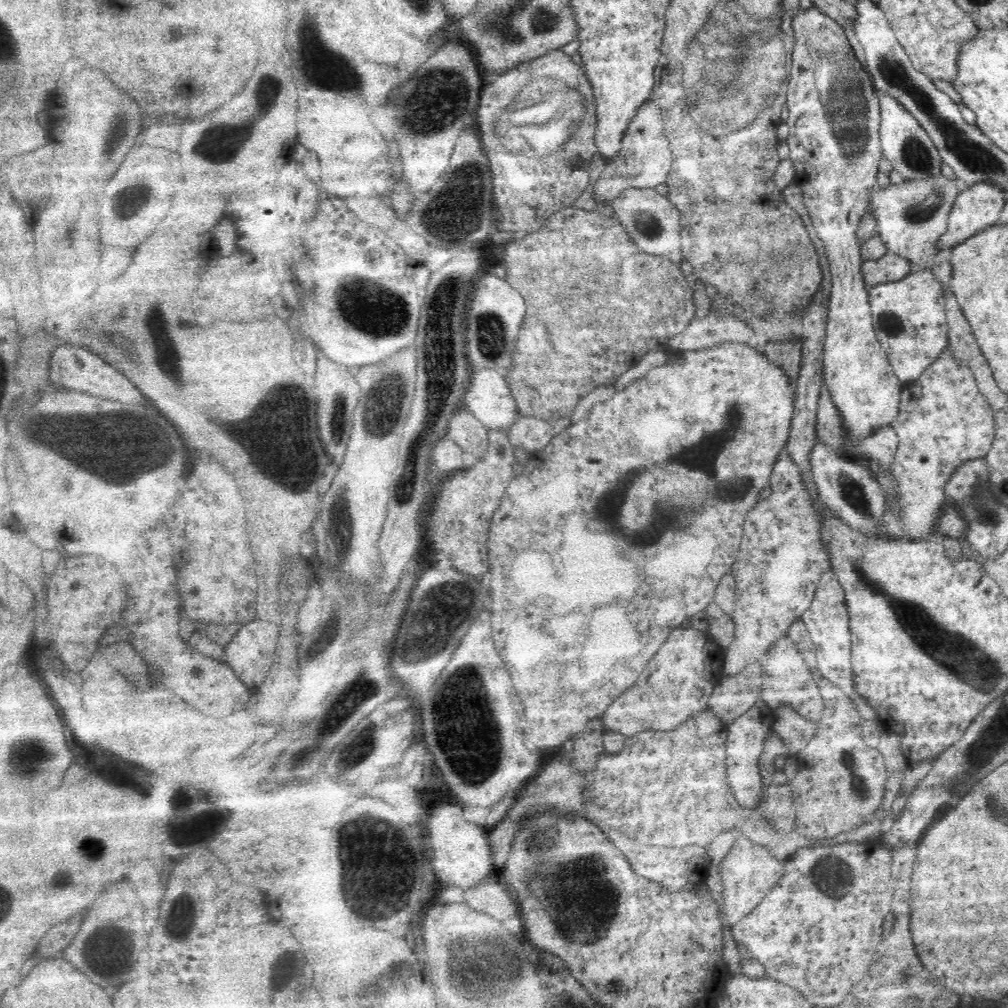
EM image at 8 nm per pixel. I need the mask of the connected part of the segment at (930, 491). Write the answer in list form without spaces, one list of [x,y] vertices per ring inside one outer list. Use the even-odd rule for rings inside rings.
[[[948,346],[920,378],[904,384],[906,394],[892,424],[900,444],[890,466],[896,492],[894,498],[885,494],[886,508],[879,536],[908,541],[930,538],[941,508],[948,501],[945,484],[951,474],[963,462],[985,458],[989,453],[994,440],[995,414],[989,402],[984,402],[972,371],[962,364]]]

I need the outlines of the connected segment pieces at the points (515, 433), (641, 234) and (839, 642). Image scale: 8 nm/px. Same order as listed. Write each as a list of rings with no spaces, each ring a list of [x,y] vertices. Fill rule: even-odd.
[[[520,415],[514,426],[508,432],[513,448],[522,450],[544,450],[556,434],[560,434],[566,426],[570,426],[571,417],[554,417],[554,420],[544,420],[536,417]]]
[[[646,187],[624,189],[612,202],[611,209],[642,252],[663,256],[676,264],[685,265],[681,253],[681,214],[663,190],[660,192]]]
[[[832,570],[822,574],[822,578],[818,582],[816,596],[812,600],[812,606],[802,614],[802,620],[806,622],[806,628],[812,636],[812,642],[818,646],[816,648],[816,660],[818,660],[819,673],[851,698],[858,714],[864,721],[873,720],[876,722],[876,720],[880,720],[878,714],[876,714],[876,709],[866,702],[866,698],[862,698],[854,690],[854,674],[852,674],[852,666],[850,666],[850,640],[852,638],[850,638],[850,628],[848,628],[846,598],[844,598],[844,590],[840,588],[840,584],[838,584]]]

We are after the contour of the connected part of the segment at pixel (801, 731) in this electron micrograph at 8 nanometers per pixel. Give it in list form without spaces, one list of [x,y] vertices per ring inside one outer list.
[[[782,705],[773,709],[775,720],[772,730],[782,737],[788,747],[785,758],[797,755],[816,734],[818,722],[800,716],[790,705]]]

